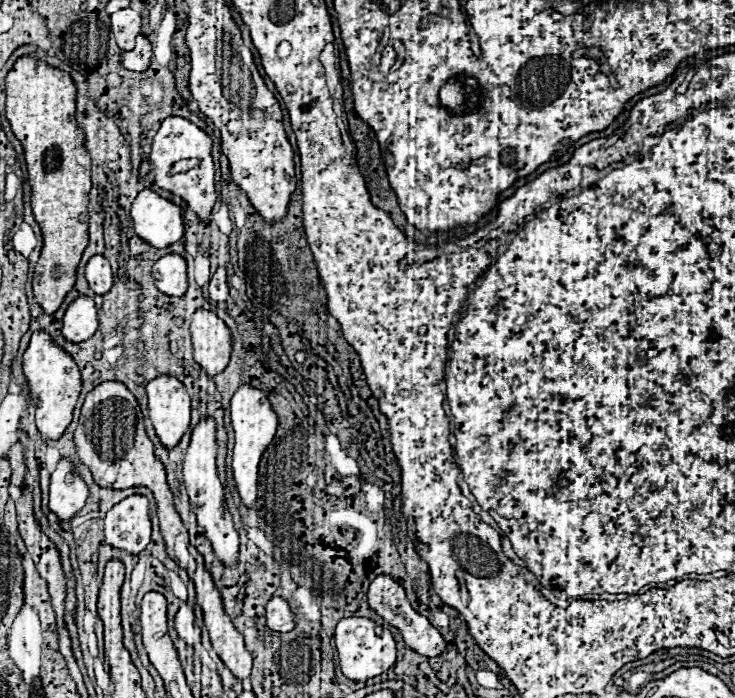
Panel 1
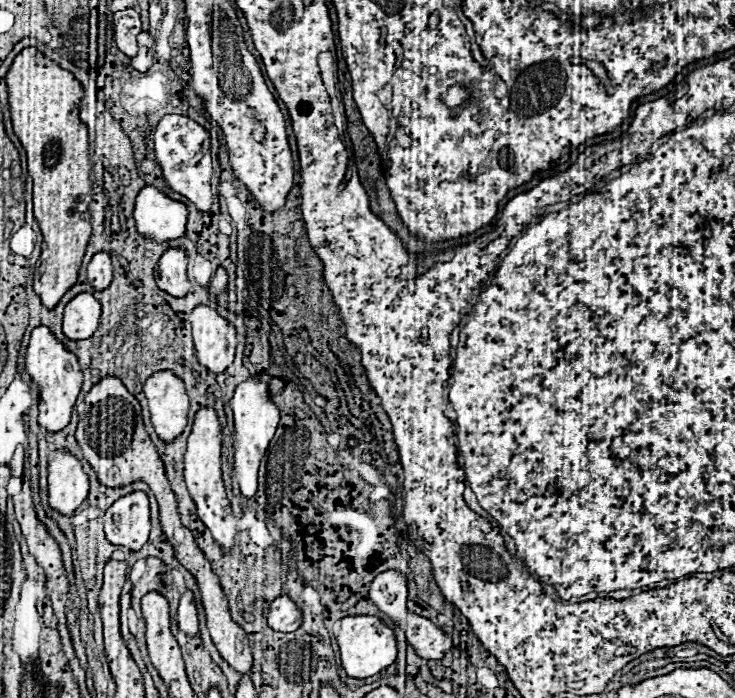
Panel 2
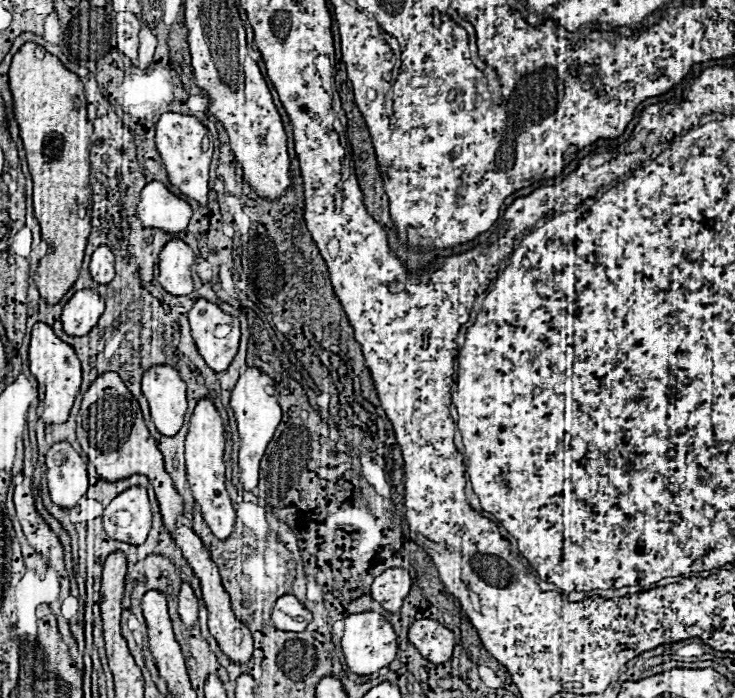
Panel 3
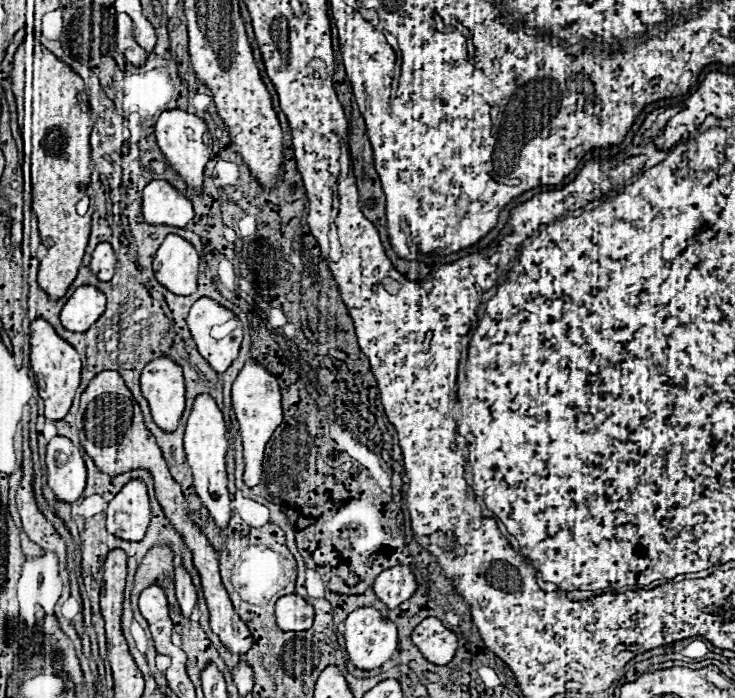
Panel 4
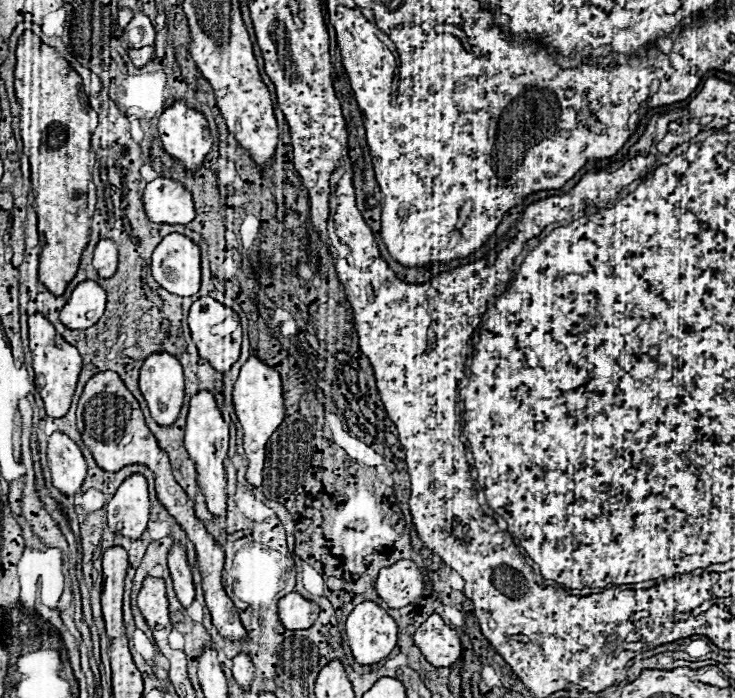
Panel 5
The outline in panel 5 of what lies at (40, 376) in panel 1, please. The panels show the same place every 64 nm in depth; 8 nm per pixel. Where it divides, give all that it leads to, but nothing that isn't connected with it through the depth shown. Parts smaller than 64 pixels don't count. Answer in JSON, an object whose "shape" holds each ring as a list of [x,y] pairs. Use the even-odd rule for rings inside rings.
{"shape":[[[32,314],[28,318],[28,332],[30,332],[30,350],[32,350],[32,366],[36,372],[36,386],[42,394],[46,414],[52,418],[62,418],[72,402],[72,394],[78,382],[78,374],[82,370],[82,358],[78,350],[68,344],[56,328],[42,316],[42,314]]]}

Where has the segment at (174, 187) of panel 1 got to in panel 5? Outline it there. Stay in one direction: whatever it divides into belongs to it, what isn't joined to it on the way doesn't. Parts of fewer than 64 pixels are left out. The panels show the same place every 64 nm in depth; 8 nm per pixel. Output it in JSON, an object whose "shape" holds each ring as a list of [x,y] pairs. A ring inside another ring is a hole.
{"shape":[[[174,100],[174,104],[162,112],[158,122],[164,150],[180,160],[188,170],[198,170],[212,146],[206,130],[206,116],[190,108],[184,100]]]}

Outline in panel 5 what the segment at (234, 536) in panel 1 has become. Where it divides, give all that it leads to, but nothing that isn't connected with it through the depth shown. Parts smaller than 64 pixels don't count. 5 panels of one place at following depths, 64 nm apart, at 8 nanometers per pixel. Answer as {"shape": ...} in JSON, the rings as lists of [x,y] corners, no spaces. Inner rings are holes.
{"shape":[[[200,390],[190,398],[190,412],[186,420],[186,438],[184,446],[188,448],[188,454],[192,456],[196,464],[196,472],[200,476],[200,488],[204,492],[208,510],[216,516],[224,516],[226,508],[226,496],[224,496],[224,460],[228,452],[228,424],[222,420],[222,414],[216,406],[214,394],[208,390]]]}

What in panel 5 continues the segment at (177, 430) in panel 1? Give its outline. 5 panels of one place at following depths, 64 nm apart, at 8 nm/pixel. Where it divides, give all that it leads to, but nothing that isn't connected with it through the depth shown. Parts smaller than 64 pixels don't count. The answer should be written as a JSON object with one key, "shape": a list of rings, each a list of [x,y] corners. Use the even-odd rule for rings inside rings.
{"shape":[[[168,352],[148,356],[140,368],[140,392],[160,426],[174,424],[184,400],[182,364]]]}

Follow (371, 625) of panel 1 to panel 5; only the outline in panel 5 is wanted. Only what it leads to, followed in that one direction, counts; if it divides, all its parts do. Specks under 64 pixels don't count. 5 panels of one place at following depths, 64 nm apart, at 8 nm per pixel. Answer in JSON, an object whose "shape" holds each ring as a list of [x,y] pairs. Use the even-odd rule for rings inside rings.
{"shape":[[[376,602],[358,604],[346,620],[346,636],[358,664],[374,664],[386,658],[396,646],[398,626]]]}

